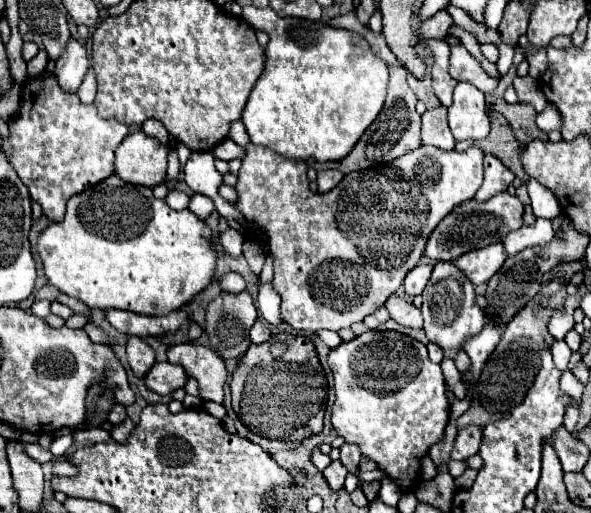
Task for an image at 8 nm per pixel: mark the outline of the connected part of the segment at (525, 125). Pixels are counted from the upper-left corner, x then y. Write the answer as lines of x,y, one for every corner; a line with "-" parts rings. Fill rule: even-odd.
493,96
491,106
495,112
499,112
507,118
521,148
527,146
527,142
531,142
535,138
547,140
547,134
543,130
539,130
535,124
535,108
531,104
507,104
501,96

